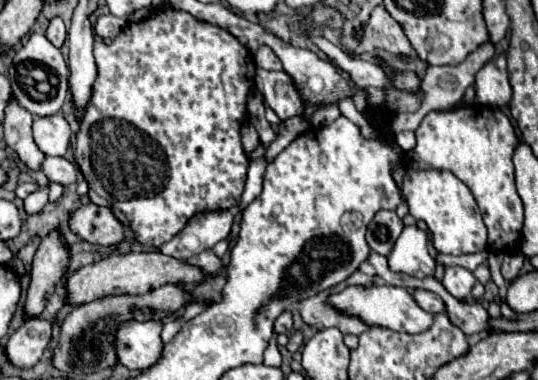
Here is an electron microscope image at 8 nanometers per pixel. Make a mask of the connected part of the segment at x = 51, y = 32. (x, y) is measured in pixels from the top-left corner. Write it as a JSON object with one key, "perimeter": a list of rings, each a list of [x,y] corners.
{"perimeter":[[[54,18],[50,20],[50,26],[46,30],[46,38],[56,46],[56,48],[62,48],[64,40],[66,40],[66,28],[64,28],[64,22],[60,18]]]}

